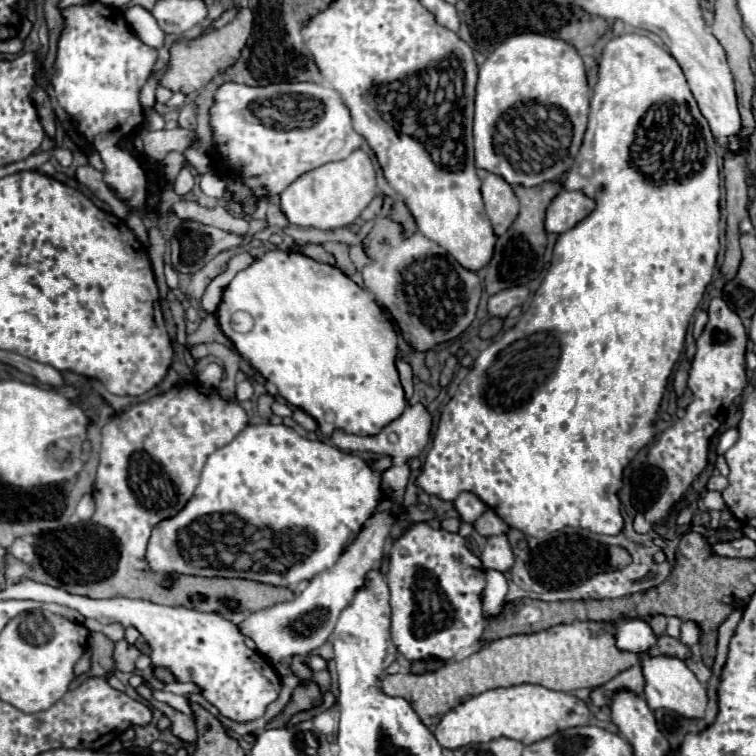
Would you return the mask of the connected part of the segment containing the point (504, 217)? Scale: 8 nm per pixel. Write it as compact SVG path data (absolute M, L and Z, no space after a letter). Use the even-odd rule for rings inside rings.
M489 174L483 180L481 194L483 194L485 210L487 210L487 216L493 224L495 236L505 234L505 230L509 230L509 226L517 218L519 200L513 191L514 188L515 186L509 186L503 178L499 178L495 174Z

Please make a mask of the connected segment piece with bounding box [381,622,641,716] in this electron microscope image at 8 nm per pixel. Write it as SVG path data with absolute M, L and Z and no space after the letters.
M573 622L573 624L559 624L543 632L535 634L525 634L525 636L509 636L495 640L491 644L485 644L479 652L471 654L465 660L445 664L443 668L435 672L427 672L423 676L417 674L393 674L385 676L381 680L383 692L389 696L401 696L405 698L413 710L419 716L443 716L447 710L455 708L463 700L477 696L485 690L501 688L501 686L517 686L517 684L539 684L549 690L559 690L559 692L573 692L577 688L597 688L605 684L607 680L615 678L619 672L631 668L635 662L639 662L639 654L617 650L613 646L613 624L607 622Z

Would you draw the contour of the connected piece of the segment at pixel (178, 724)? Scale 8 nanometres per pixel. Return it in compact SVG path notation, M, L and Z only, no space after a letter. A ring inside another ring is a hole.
M151 694L147 696L147 700L149 700L151 706L155 706L157 710L161 710L161 712L173 722L173 724L171 724L171 732L173 732L173 736L181 738L181 740L187 742L187 744L193 744L193 742L197 740L197 728L195 728L193 718L189 718L189 716L185 716L185 714L173 710L171 706L167 706L167 704L163 704L163 702L157 702Z

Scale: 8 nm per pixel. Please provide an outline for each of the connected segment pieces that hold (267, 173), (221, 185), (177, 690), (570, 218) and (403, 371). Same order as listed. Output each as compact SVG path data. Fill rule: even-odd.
M225 82L215 92L215 102L209 110L209 126L215 150L213 162L217 170L221 174L233 174L241 178L241 182L257 198L279 196L301 174L315 170L327 162L343 160L363 144L363 138L353 130L349 110L341 102L341 96L333 88L315 82L287 82L269 86Z
M207 172L203 178L201 178L201 190L203 194L207 196L215 196L215 198L221 198L221 200L227 200L227 192L225 192L225 184L227 184L227 178L219 178L217 172Z
M179 682L167 684L163 690L172 692L173 694L189 694L189 692L199 692L199 688L197 688L195 684L179 684Z
M559 192L547 212L545 212L545 230L547 232L567 232L579 220L583 220L595 208L593 200L587 198L583 192Z
M397 362L397 370L399 370L401 386L403 386L403 390L405 390L405 398L409 400L411 394L413 394L413 374L411 374L411 368L409 368L409 364L405 364L405 362Z

